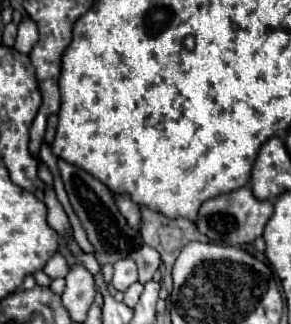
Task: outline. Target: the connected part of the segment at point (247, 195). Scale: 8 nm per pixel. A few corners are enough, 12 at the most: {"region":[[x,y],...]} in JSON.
{"region":[[248,186],[210,198],[196,226],[212,242],[248,244],[272,204]]}

